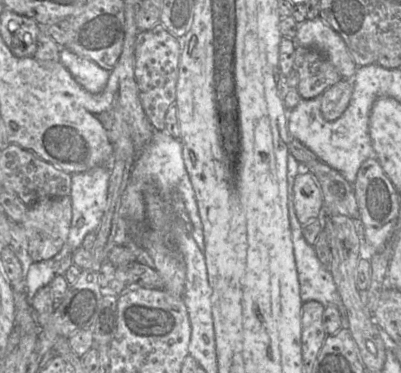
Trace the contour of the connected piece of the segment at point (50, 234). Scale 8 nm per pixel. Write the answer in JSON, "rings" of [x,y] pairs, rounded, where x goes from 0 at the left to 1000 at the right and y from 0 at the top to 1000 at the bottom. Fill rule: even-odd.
{"rings":[[[175,523],[105,534],[70,552],[52,598],[70,638],[70,678],[85,702],[120,697],[162,654],[180,590]]]}

